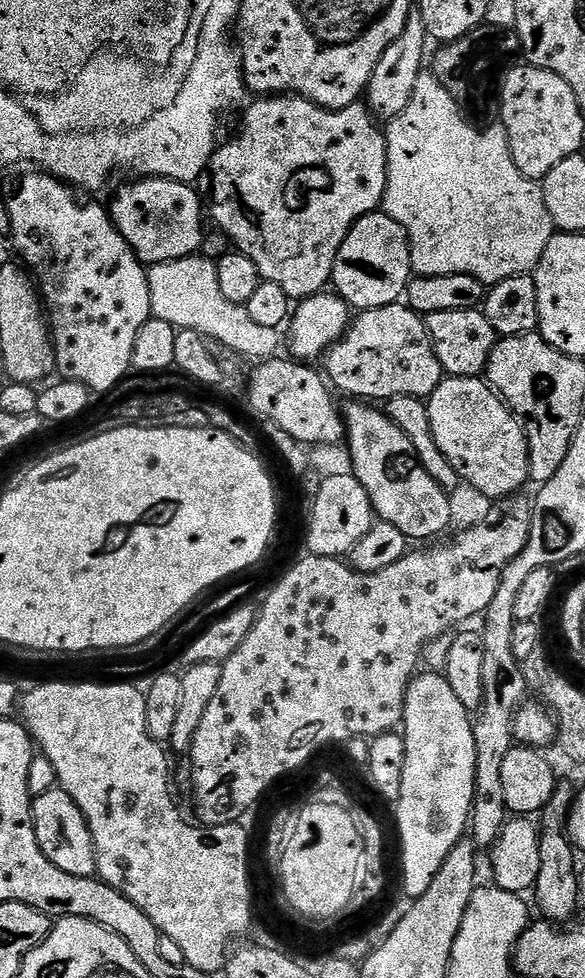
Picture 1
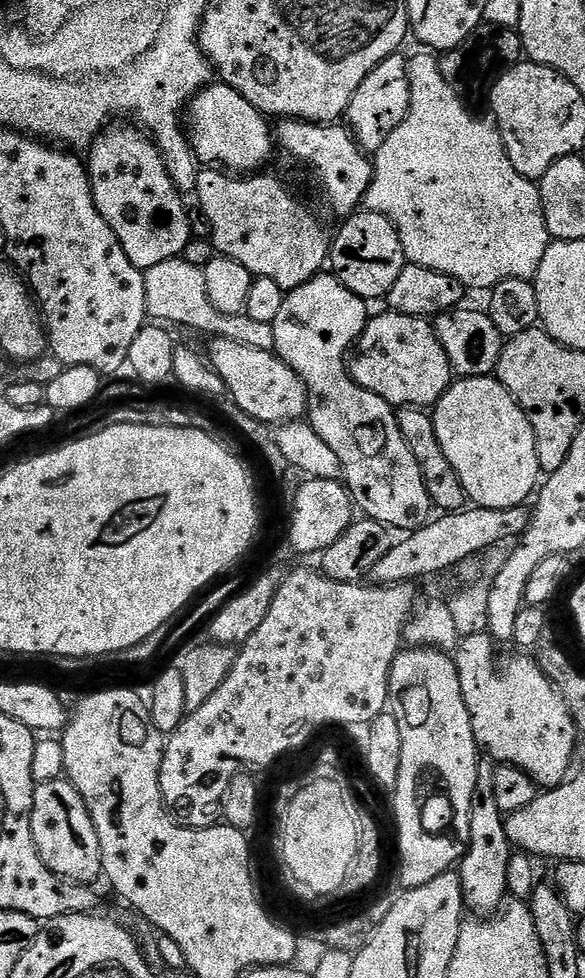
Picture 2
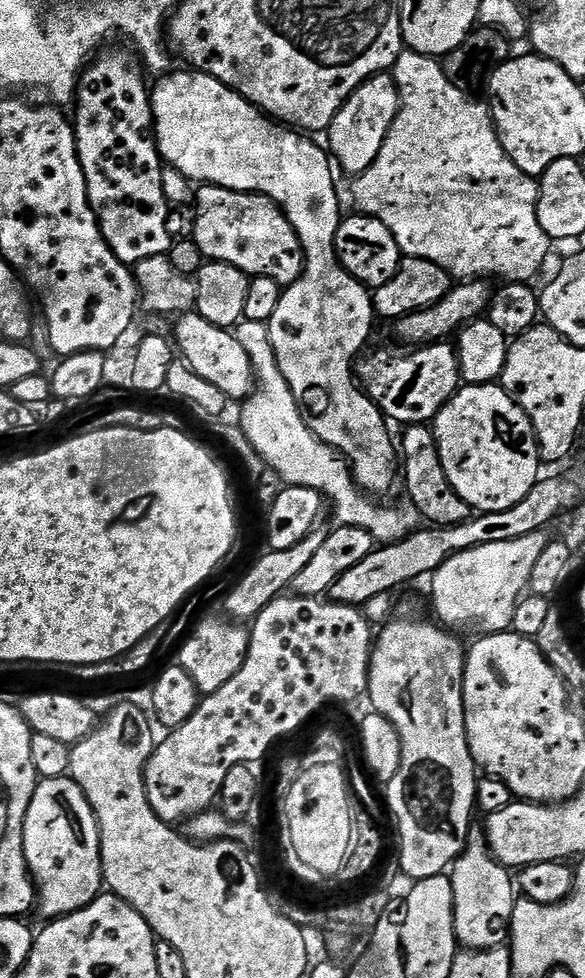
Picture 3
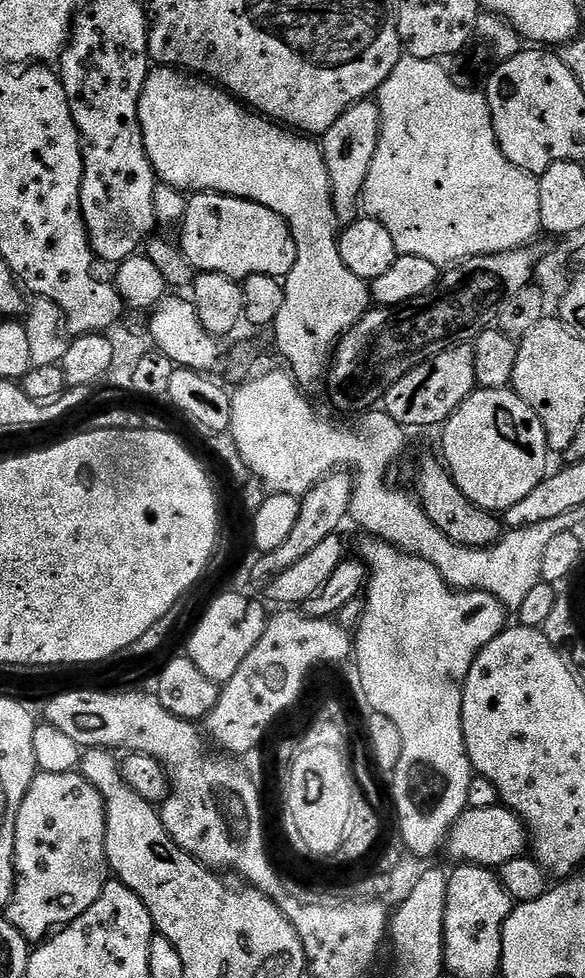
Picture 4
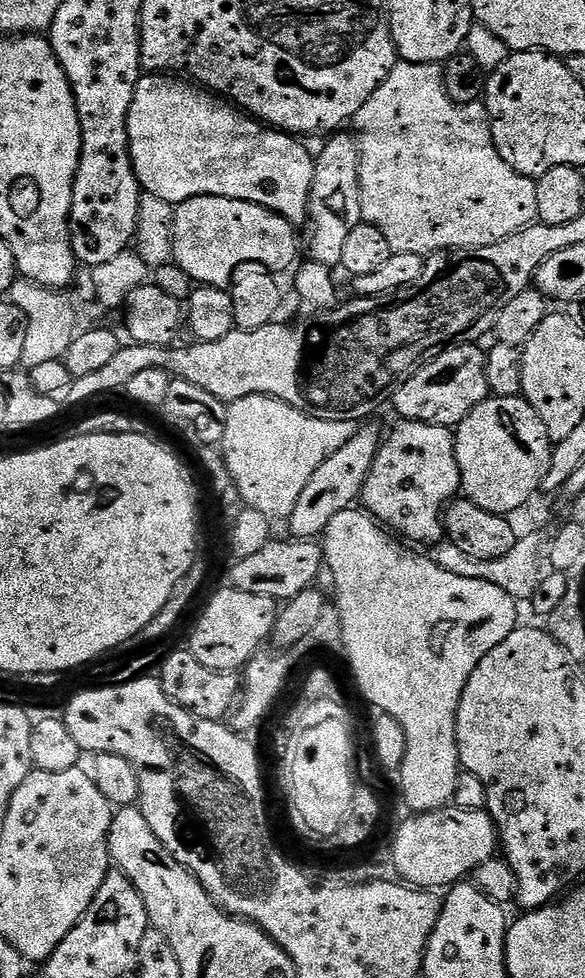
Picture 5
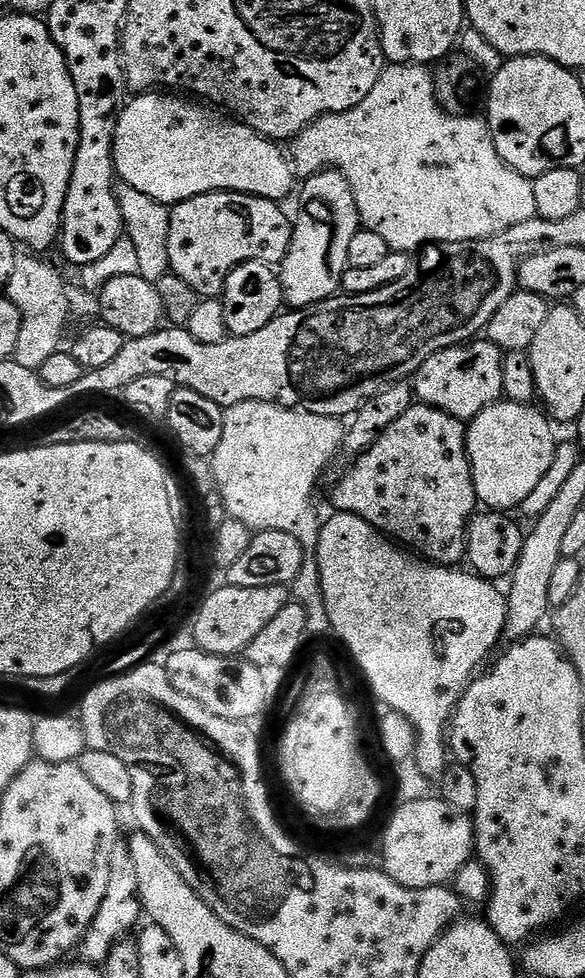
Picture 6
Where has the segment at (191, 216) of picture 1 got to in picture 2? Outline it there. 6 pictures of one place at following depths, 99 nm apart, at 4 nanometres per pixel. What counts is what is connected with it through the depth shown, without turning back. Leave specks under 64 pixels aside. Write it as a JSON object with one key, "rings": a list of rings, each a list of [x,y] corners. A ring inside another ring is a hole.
{"rings":[[[109,123],[100,132],[95,133],[96,141],[93,142],[88,156],[86,155],[88,180],[92,183],[92,197],[98,206],[98,214],[102,214],[106,226],[114,230],[122,250],[126,250],[126,258],[130,258],[130,262],[134,262],[136,268],[156,270],[162,262],[183,257],[186,246],[194,238],[192,220],[188,217],[187,206],[184,205],[185,197],[176,187],[172,175],[164,165],[164,155],[156,147],[155,140],[135,123],[132,123],[133,125],[116,123]]]}

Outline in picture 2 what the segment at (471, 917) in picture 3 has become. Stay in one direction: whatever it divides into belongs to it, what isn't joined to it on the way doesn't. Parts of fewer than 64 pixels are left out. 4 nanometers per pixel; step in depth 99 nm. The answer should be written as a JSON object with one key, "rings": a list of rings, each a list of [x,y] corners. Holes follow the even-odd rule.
{"rings":[[[488,762],[481,763],[478,770],[478,782],[474,786],[474,798],[470,802],[468,850],[458,865],[467,911],[480,918],[488,918],[501,911],[509,895],[507,870],[514,855],[504,829],[505,813],[498,810],[498,802],[494,799],[494,767],[491,763],[486,763]]]}

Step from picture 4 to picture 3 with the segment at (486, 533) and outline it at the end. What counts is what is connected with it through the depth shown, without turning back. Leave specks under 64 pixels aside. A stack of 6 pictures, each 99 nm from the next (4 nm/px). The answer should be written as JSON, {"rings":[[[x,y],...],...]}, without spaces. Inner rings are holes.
{"rings":[[[409,424],[403,429],[404,437],[399,437],[398,452],[402,457],[402,488],[408,491],[411,507],[420,513],[421,517],[429,525],[445,528],[446,526],[454,526],[461,524],[467,520],[471,520],[474,515],[474,509],[468,505],[458,493],[448,485],[446,478],[446,470],[442,470],[442,462],[438,454],[438,446],[436,445],[436,433],[428,424]]]}

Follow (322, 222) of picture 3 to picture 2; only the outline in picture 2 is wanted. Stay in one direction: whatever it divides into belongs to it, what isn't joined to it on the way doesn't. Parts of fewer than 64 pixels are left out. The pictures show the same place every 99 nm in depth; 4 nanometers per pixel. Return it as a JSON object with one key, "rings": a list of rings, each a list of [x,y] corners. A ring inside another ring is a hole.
{"rings":[[[213,82],[190,101],[186,131],[197,160],[204,166],[223,166],[236,174],[252,174],[272,156],[274,132],[269,121],[228,84]],[[318,275],[285,295],[282,311],[271,324],[276,342],[274,351],[291,366],[298,378],[302,378],[308,389],[307,423],[318,434],[318,438],[322,438],[322,442],[326,442],[326,446],[338,454],[342,480],[352,493],[355,507],[359,511],[361,508],[364,511],[361,513],[367,519],[377,520],[389,530],[401,528],[401,533],[407,534],[428,523],[434,505],[424,485],[418,458],[410,454],[410,446],[406,446],[406,438],[402,438],[402,430],[396,421],[397,409],[378,398],[378,394],[359,388],[351,378],[345,357],[368,325],[368,308],[369,305],[361,296],[346,290],[344,283],[335,275]]]}

